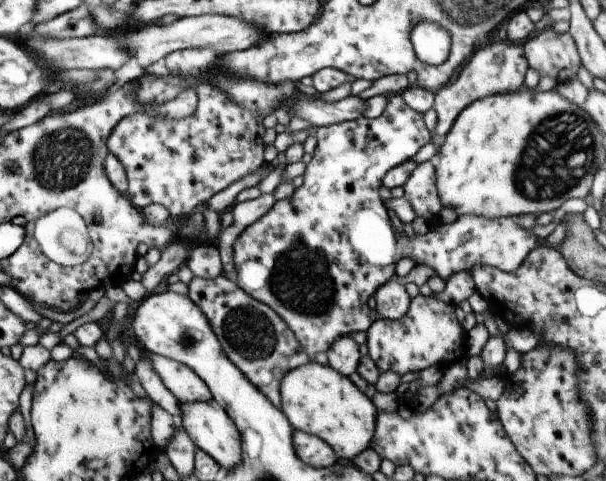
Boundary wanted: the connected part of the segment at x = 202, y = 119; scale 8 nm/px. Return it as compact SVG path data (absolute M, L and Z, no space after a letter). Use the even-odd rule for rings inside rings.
M164 60L154 62L145 69L145 76L135 86L137 88L135 100L143 104L145 109L119 121L107 138L109 152L115 154L121 166L125 168L128 180L125 195L131 204L140 210L153 203L160 204L163 208L167 208L171 219L184 218L184 215L189 214L195 206L207 202L212 196L237 182L239 178L249 176L265 162L263 136L266 128L263 125L263 116L249 112L247 108L241 108L237 102L231 102L229 94L225 94L219 88L197 84L195 92L197 92L198 103L191 116L183 120L157 118L157 115L166 115L160 112L160 106L165 102L171 102L185 87L185 82L178 75L170 73Z

